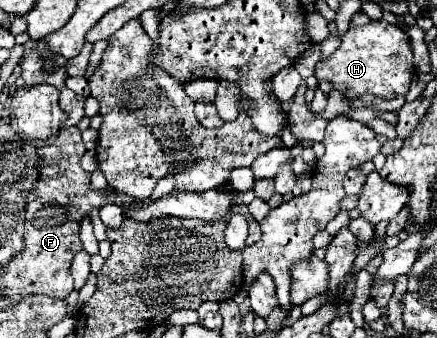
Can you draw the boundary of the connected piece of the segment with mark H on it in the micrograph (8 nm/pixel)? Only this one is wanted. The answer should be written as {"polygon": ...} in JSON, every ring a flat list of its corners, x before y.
{"polygon":[[371,20,365,26,347,30,347,34,341,38,341,46,331,56,315,64,315,78,329,80,333,88,345,94,349,100,361,96,363,92,373,92,385,100,405,96,413,76,415,64,407,32,385,20]]}

